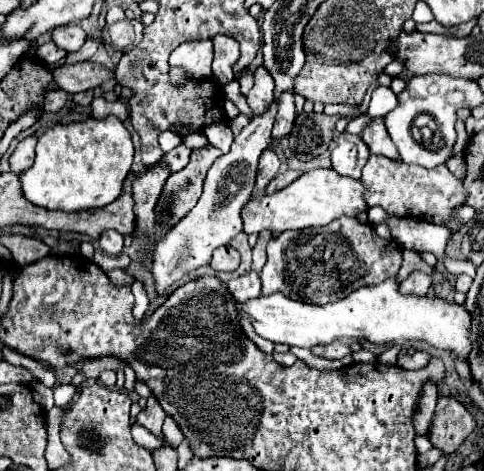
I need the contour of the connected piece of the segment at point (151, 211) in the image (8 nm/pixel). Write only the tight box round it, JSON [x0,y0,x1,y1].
[133,163,169,233]

